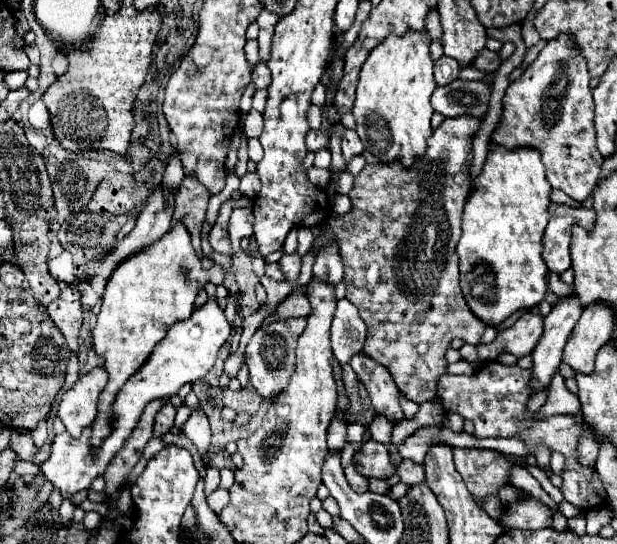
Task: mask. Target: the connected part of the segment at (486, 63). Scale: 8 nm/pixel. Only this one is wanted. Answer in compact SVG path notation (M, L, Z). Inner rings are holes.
M483 49L483 51L479 51L479 55L475 57L475 63L473 63L471 67L479 69L479 71L485 71L485 73L489 73L489 71L497 71L499 65L501 65L501 59L499 59L499 55L497 55L497 57L495 57L495 55L497 55L495 51Z

